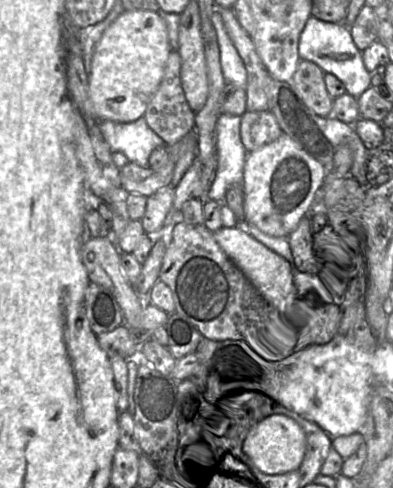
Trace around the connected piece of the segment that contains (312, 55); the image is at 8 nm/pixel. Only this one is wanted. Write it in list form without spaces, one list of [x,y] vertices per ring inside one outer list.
[[[310,16],[300,35],[298,52],[301,60],[311,61],[324,73],[335,75],[344,84],[346,93],[355,98],[371,86],[370,73],[363,63],[362,51],[356,47],[349,27],[343,22],[325,22]]]

